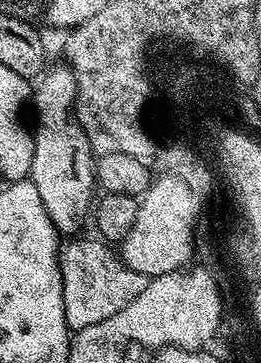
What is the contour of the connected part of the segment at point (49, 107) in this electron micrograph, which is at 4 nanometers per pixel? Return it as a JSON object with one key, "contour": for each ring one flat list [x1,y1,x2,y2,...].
{"contour":[[61,66,55,71,47,70,41,76,42,84,39,87,35,86,32,91,32,107,34,103,34,115,38,118,38,132,33,132,32,135,34,152,30,162,28,181,36,189,54,230,63,236,70,237,77,232,74,230,85,219,87,222,92,211,90,194,96,191,96,187,90,180,91,168,88,163,86,167,85,161,78,156,80,135,76,130,75,120,72,118,78,98,76,77,69,66]]}

